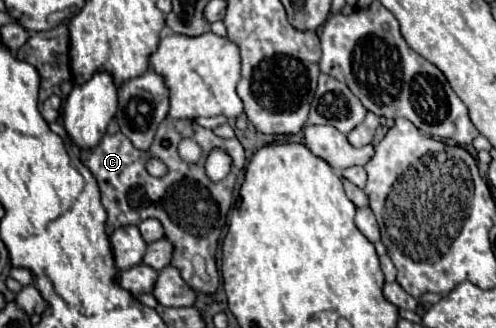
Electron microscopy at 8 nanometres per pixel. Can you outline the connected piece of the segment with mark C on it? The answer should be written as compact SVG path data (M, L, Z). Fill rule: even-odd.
M164 118L164 122L160 124L154 144L150 146L150 150L144 154L142 150L136 150L132 146L132 142L128 138L124 138L124 134L106 134L98 146L88 148L88 150L80 150L80 160L88 166L88 170L94 174L100 192L102 192L102 204L106 208L108 220L106 220L106 232L112 234L118 226L122 226L122 222L118 220L120 214L128 214L134 212L138 214L142 220L146 218L156 218L160 220L168 242L172 242L174 252L172 252L172 266L176 266L176 270L180 270L180 276L184 278L184 282L196 290L196 294L216 294L218 290L218 270L216 270L216 248L218 248L218 238L226 220L226 214L230 210L232 204L232 192L234 192L234 184L236 184L236 174L244 168L246 158L244 158L244 148L240 144L238 138L220 138L216 136L212 130L200 128L194 120L172 120L172 118ZM168 138L172 142L170 148L162 148L160 142ZM184 138L192 138L196 144L200 144L202 148L202 160L196 164L188 164L178 156L176 146L180 144L180 140ZM214 146L222 146L228 150L228 154L232 156L232 172L230 176L226 176L220 184L212 184L208 182L206 174L204 174L204 160L208 156L208 152ZM144 156L146 158L160 158L166 166L168 166L168 174L164 178L152 178L148 176L148 172L144 170ZM194 254L200 254L206 260L206 270L210 274L210 284L202 282L198 278L198 274L194 272L192 266L192 258Z

